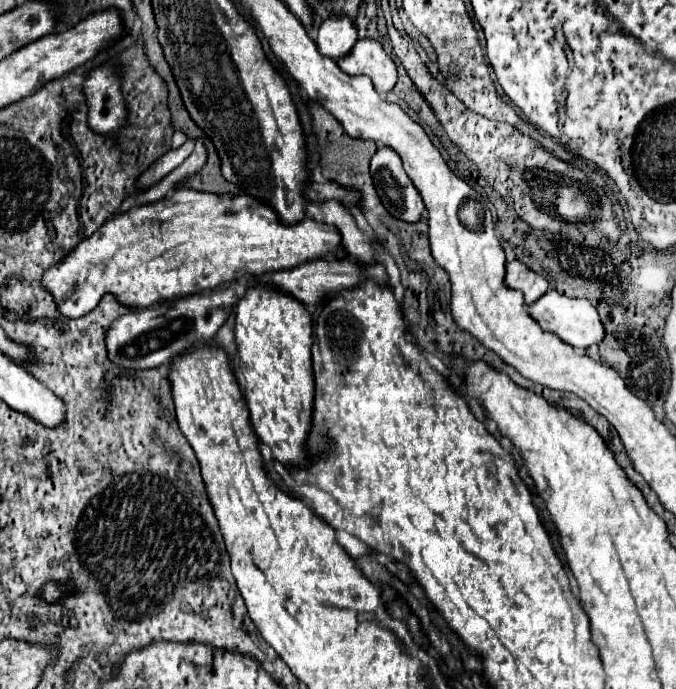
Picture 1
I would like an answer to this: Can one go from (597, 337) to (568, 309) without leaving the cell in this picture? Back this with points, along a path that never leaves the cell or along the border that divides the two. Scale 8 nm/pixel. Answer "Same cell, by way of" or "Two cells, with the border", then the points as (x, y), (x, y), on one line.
Same cell, by way of (578, 326)

